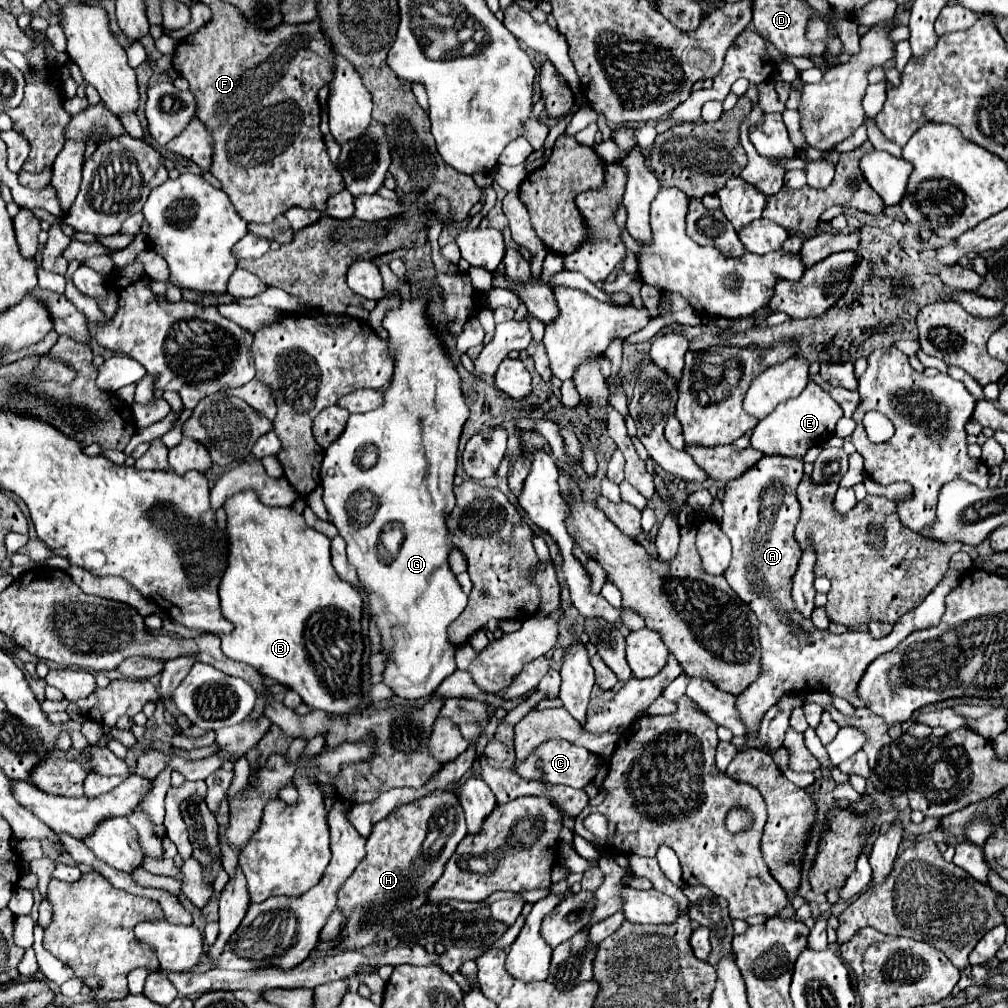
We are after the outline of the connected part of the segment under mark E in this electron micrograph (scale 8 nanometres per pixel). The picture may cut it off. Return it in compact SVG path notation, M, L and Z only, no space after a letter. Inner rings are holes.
M809 382L807 388L793 400L787 400L779 404L765 420L761 420L751 434L751 446L763 454L769 456L805 456L805 452L815 446L823 444L835 434L835 426L839 418L843 416L843 410L839 404L823 392L815 382Z

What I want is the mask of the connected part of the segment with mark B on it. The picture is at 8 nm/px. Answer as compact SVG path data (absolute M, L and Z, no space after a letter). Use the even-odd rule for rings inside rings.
M237 492L235 496L227 498L223 504L223 510L227 514L227 540L229 540L229 558L227 558L227 568L225 574L221 578L219 584L219 600L221 600L221 612L223 616L235 624L235 630L231 634L217 634L221 638L221 650L225 652L227 658L237 660L237 662L247 662L249 666L253 666L255 670L259 670L261 674L275 678L277 682L289 686L291 690L295 690L301 700L309 706L309 708L319 708L323 712L329 714L343 714L353 710L359 702L359 662L361 662L361 654L363 654L363 640L361 640L361 606L363 600L359 596L359 592L343 582L333 566L331 566L331 556L329 556L329 538L323 536L321 532L309 528L303 520L301 514L293 512L291 508L267 508L265 504L259 504L259 498L255 496L255 492Z

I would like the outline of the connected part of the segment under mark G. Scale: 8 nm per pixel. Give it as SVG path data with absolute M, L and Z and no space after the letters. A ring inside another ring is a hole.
M417 296L411 300L403 300L399 310L387 312L385 320L383 320L383 328L389 332L389 348L391 354L395 356L395 374L393 380L389 384L389 388L383 392L385 404L379 406L373 412L365 412L365 414L351 414L345 432L325 450L325 458L321 464L321 486L323 486L323 502L327 506L329 518L335 524L335 528L339 530L339 534L345 538L347 542L347 562L357 570L359 582L367 594L369 600L369 616L371 620L375 620L379 634L381 634L381 654L387 658L385 660L385 670L383 670L383 684L389 686L395 696L399 698L423 698L429 696L431 692L435 692L435 688L449 676L455 672L455 652L457 648L449 642L447 638L447 626L465 610L469 596L459 588L457 576L451 572L449 566L449 554L453 550L451 544L451 534L447 532L447 512L451 512L451 508L455 508L455 496L453 496L453 478L455 478L455 466L457 466L457 446L459 446L459 436L461 436L461 428L465 424L465 420L469 418L469 406L461 394L461 384L459 384L459 374L455 370L455 364L449 360L449 356L443 352L441 342L437 340L437 332L433 330L431 322L425 318L425 302L427 296ZM369 446L377 446L377 460L375 464L371 462L371 458L365 454ZM391 524L399 524L403 530L403 542L397 550L397 554L391 554L385 550L381 536L383 532L391 526Z

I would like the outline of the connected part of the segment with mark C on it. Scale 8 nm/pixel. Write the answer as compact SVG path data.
M547 740L547 744L539 744L539 748L535 748L535 756L531 756L531 760L523 760L523 764L513 766L513 770L525 780L543 780L549 784L565 784L571 788L583 788L585 784L593 780L597 772L595 762L597 762L595 754L589 752L587 748L575 746L567 740Z

